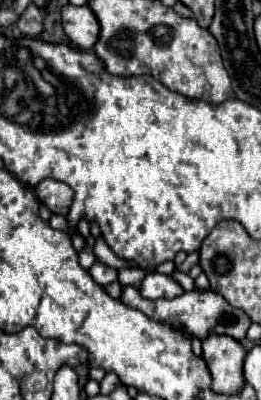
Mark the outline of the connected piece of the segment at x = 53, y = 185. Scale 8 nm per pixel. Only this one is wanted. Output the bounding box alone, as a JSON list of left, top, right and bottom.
[35,180,73,214]

